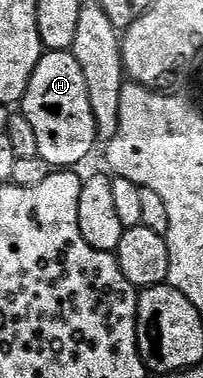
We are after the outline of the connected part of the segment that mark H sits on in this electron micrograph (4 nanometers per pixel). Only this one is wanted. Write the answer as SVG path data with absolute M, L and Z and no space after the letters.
M48 50L44 53L43 59L37 64L37 68L33 72L33 76L29 80L29 88L25 92L21 103L21 112L29 120L29 124L33 124L33 133L37 135L37 148L39 149L39 157L47 161L53 168L75 168L78 162L83 162L91 154L91 149L97 146L95 137L95 121L93 120L93 108L89 108L89 88L85 88L85 76L81 72L81 64L77 64L74 54L65 50Z

